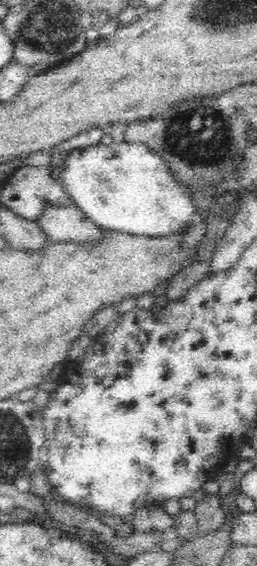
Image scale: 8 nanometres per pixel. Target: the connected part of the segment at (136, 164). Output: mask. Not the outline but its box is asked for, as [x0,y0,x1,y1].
[59,141,195,234]

